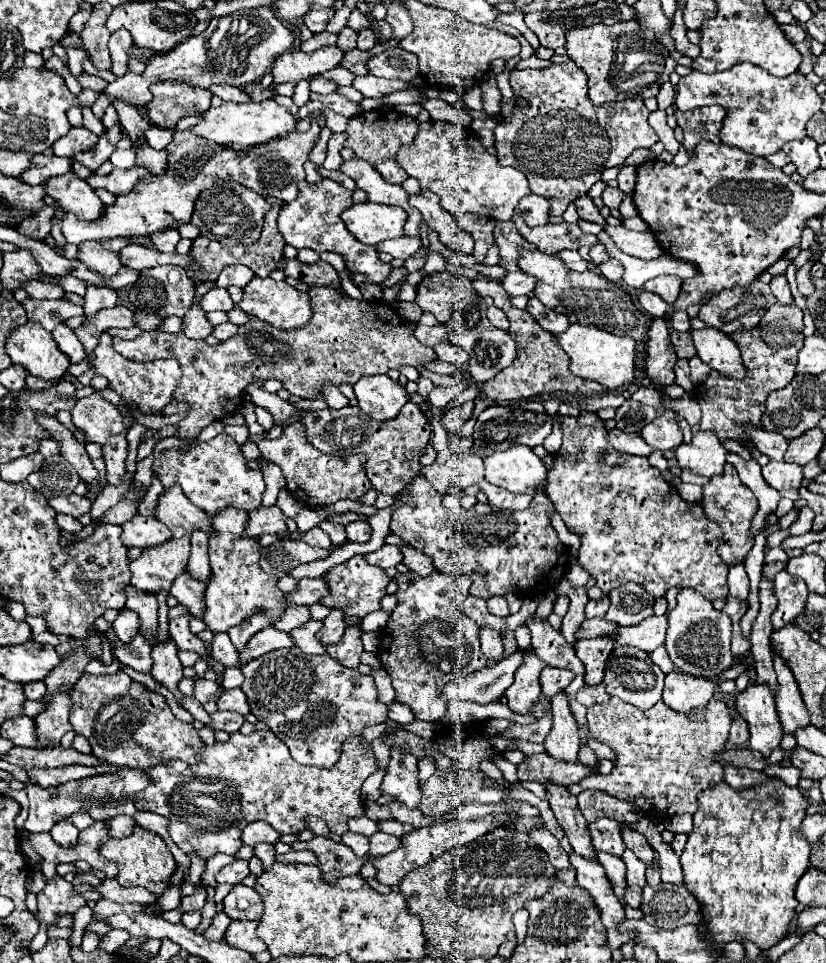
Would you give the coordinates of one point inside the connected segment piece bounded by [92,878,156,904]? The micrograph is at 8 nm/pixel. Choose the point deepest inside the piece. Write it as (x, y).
(110, 889)

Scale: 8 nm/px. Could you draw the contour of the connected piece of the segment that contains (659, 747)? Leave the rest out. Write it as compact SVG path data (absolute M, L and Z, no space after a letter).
M610 698L606 704L590 706L588 726L590 726L592 738L610 746L616 752L618 760L616 760L616 768L609 775L588 776L579 782L579 785L582 790L602 790L610 796L628 800L634 804L634 808L654 818L670 818L674 814L686 814L686 812L694 814L698 808L698 798L696 798L698 792L724 780L724 768L718 762L714 762L714 752L720 752L724 748L724 742L728 740L730 724L732 724L732 710L724 700L718 700L718 698L712 698L708 702L704 710L704 718L700 718L700 712L690 716L674 712L664 702L658 702L646 712L618 698Z

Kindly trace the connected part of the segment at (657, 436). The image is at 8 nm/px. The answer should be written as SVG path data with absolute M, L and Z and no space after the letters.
M660 412L640 434L656 450L670 450L682 442L682 432L670 412Z

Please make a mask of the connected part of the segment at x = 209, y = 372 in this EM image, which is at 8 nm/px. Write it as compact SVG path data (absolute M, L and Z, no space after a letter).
M320 286L320 288L310 288L310 298L314 300L314 318L298 330L280 330L264 320L258 320L256 316L250 316L250 322L238 326L238 334L232 338L208 346L204 340L192 340L184 332L178 334L166 334L166 332L142 332L134 340L122 340L114 338L114 350L122 354L124 358L130 360L158 360L158 358L176 358L180 362L180 368L184 370L182 382L174 390L174 398L178 402L188 404L186 418L176 424L176 438L180 440L194 440L202 428L206 428L214 420L224 420L224 414L230 414L236 410L240 404L240 396L244 394L246 386L252 384L254 380L268 380L276 378L284 384L284 388L298 396L298 398L324 398L324 384L330 382L334 386L340 384L354 384L360 380L360 376L366 374L386 374L390 368L400 368L404 364L408 366L424 366L432 360L436 360L436 354L432 348L420 344L414 338L414 328L418 322L408 322L404 320L392 306L384 302L366 302L366 300L354 300L348 294L330 288L330 286Z

